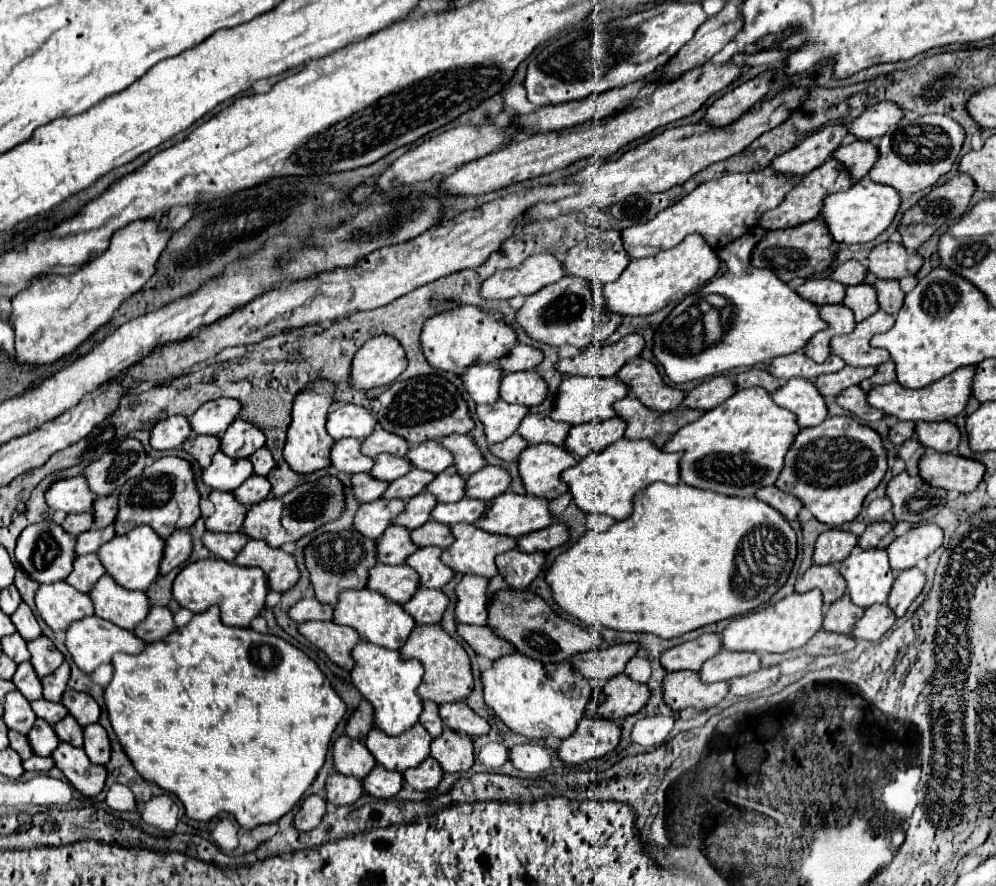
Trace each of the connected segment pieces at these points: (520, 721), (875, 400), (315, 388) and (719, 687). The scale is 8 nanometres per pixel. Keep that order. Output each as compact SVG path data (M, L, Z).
M511 653L493 661L493 665L481 673L481 679L485 705L513 733L529 739L545 739L547 735L557 739L569 737L593 695L593 685L575 675L569 661L543 665L519 653Z
M961 367L953 371L953 375L947 375L945 379L939 379L937 383L931 383L923 389L905 389L899 383L877 385L867 393L867 403L883 411L885 417L895 417L899 421L947 421L951 417L957 417L965 409L973 375L975 367Z
M315 381L313 385L309 385L305 391L301 391L295 397L293 403L293 421L289 425L287 431L287 443L283 447L283 457L287 461L287 465L299 473L299 475L309 475L315 473L323 467L329 467L329 451L333 445L333 439L329 439L327 431L325 431L325 421L327 421L327 413L329 407L333 405L333 385L327 381Z
M677 671L667 673L663 679L663 699L665 705L675 713L687 707L709 709L715 707L729 691L729 683L701 683L699 673Z

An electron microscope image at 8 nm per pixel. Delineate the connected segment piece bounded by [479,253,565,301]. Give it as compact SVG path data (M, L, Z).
M549 253L533 255L515 269L497 271L479 287L483 299L511 299L515 295L531 295L545 285L565 277L561 261Z

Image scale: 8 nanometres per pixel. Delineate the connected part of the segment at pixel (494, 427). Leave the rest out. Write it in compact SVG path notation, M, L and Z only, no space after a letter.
M495 401L491 405L477 405L475 415L485 427L485 437L489 443L499 443L507 437L511 437L521 419L527 415L527 407L523 405L513 405L505 401Z

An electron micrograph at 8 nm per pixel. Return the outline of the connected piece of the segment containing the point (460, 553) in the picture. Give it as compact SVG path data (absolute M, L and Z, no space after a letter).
M471 523L453 525L451 535L455 537L455 541L449 549L441 553L441 561L449 565L449 569L453 569L455 573L481 575L487 579L497 575L495 555L517 545L513 537L491 535L473 527Z

